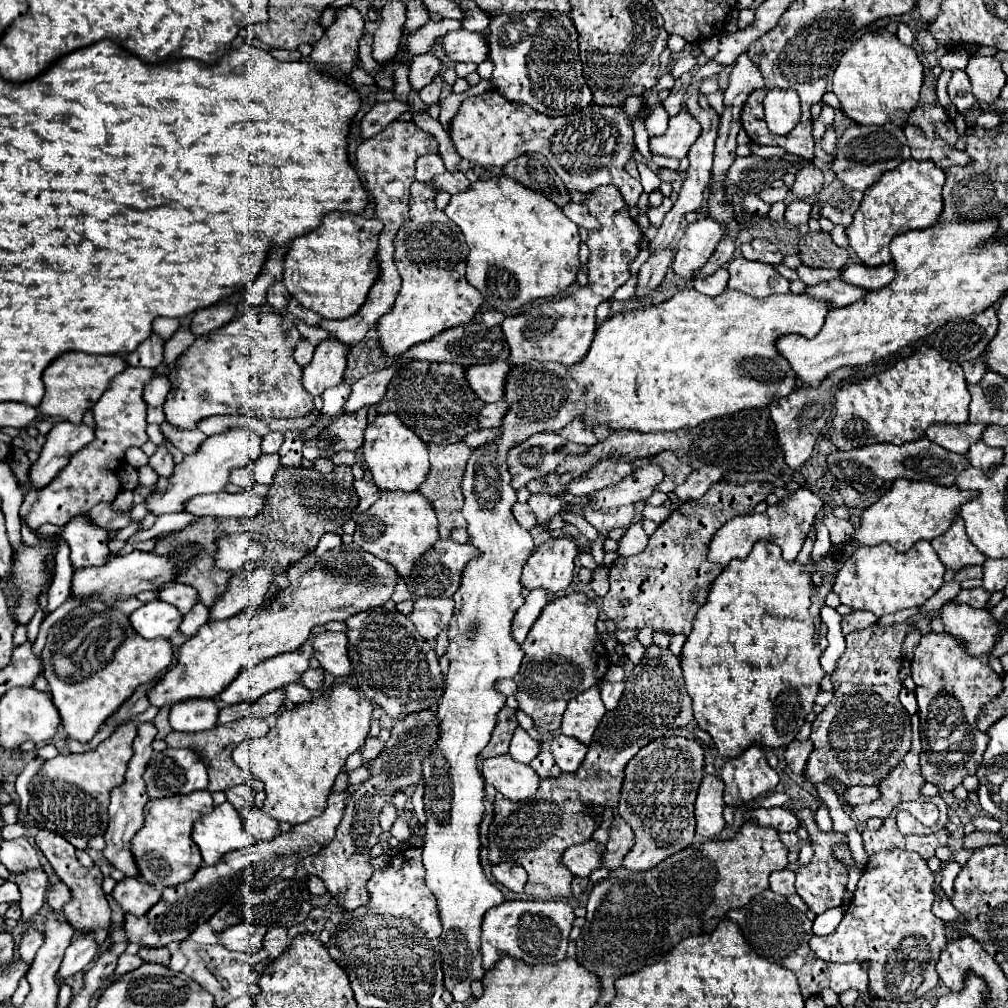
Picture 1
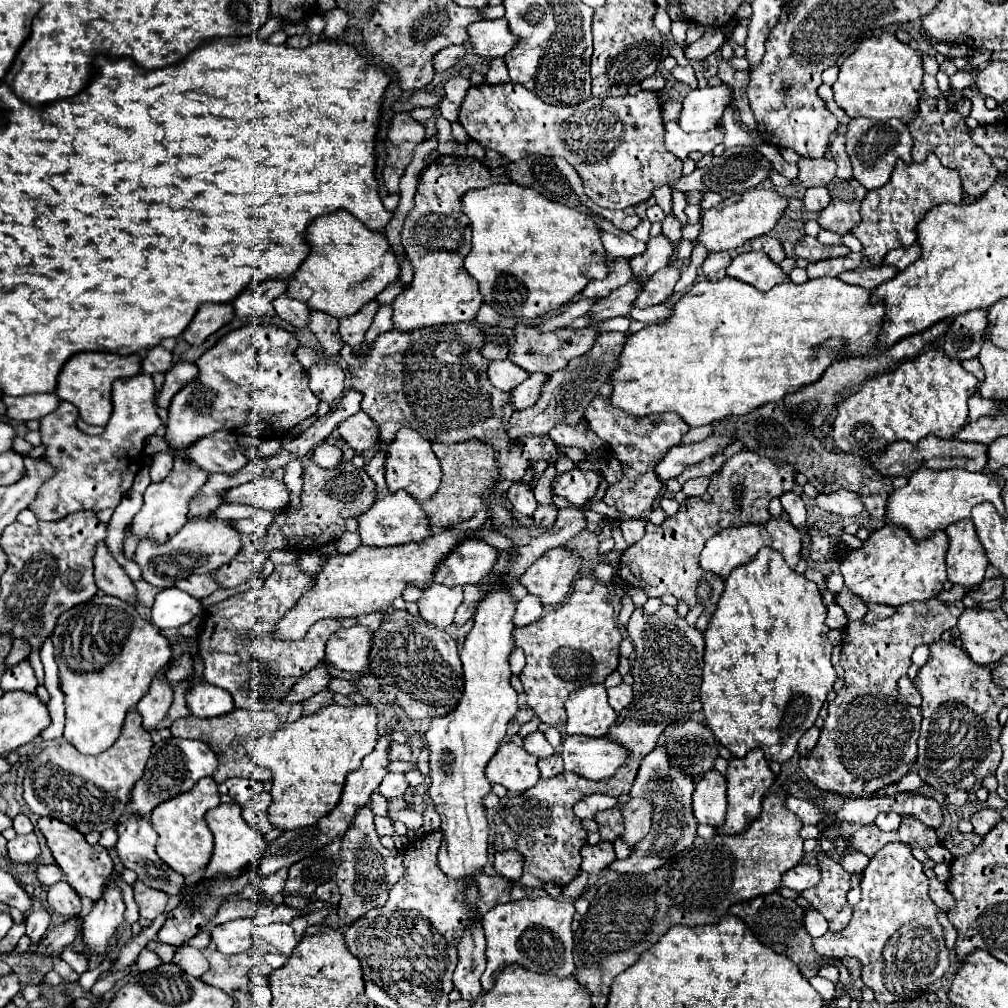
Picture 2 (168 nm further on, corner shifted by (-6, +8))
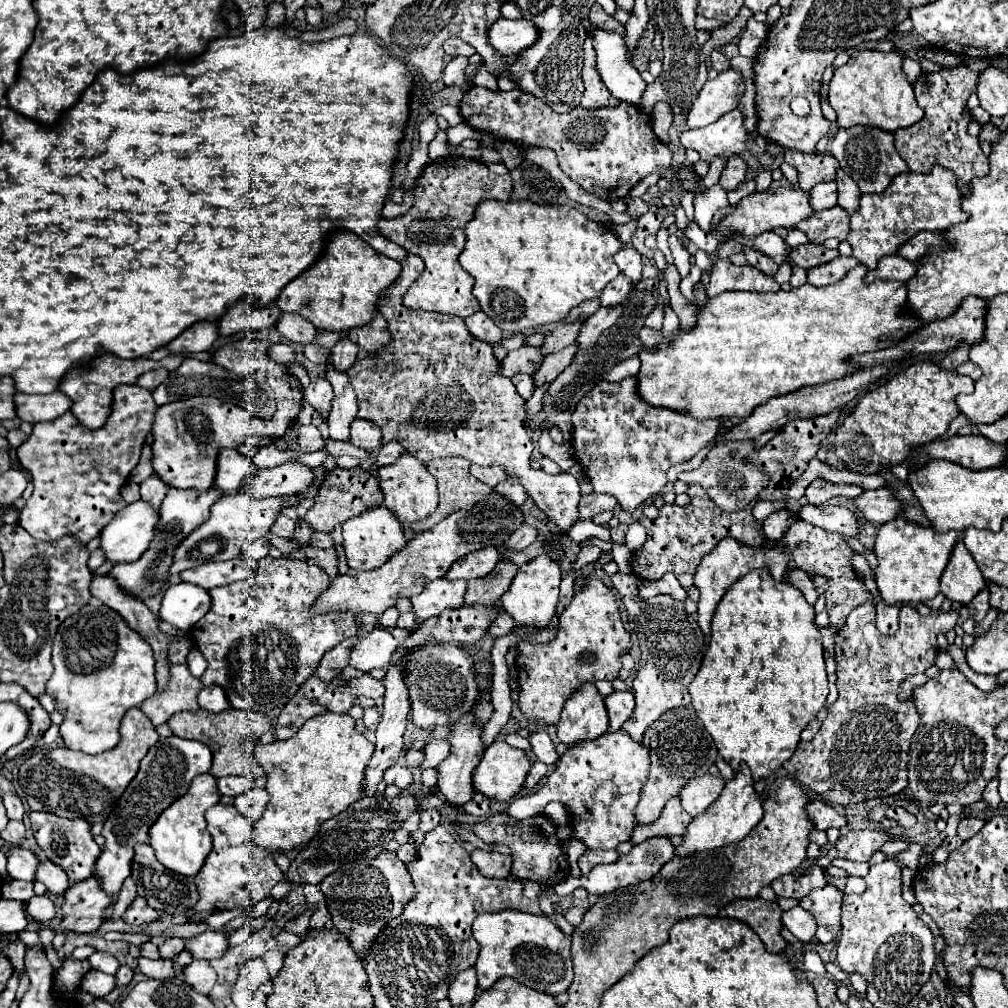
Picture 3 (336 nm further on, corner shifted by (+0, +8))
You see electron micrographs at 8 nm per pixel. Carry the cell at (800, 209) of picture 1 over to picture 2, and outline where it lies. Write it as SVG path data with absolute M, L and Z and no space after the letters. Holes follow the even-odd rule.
M812 187L806 191L806 197L804 197L804 207L808 211L816 211L820 213L822 209L828 207L828 201L830 201L830 191L826 187Z

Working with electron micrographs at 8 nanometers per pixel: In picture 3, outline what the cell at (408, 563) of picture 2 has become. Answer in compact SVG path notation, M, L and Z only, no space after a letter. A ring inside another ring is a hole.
M490 493L486 501L480 501L474 505L474 509L460 509L446 517L446 521L440 521L430 531L418 533L412 541L406 543L404 549L394 553L382 567L376 567L372 571L356 571L348 569L348 573L338 573L330 585L318 595L318 599L312 605L312 613L322 615L330 611L350 611L354 615L358 613L372 613L382 615L388 607L394 607L398 597L414 597L424 589L424 581L434 581L438 577L444 577L444 573L450 569L450 565L464 557L466 553L490 547L490 545L502 545L514 529L522 525L522 511L512 505L510 501L504 501L498 493Z

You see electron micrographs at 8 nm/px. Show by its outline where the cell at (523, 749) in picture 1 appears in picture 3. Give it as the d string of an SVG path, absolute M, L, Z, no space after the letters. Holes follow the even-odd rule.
M534 731L534 733L530 733L528 741L530 741L532 753L536 755L538 761L542 761L542 763L546 763L546 765L552 765L552 763L558 761L560 755L556 753L554 743L552 743L552 739L548 737L546 731Z

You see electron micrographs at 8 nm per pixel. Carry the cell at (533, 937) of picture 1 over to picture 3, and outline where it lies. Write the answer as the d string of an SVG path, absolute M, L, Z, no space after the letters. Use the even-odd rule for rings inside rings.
M512 909L482 913L474 919L472 935L480 945L478 961L474 965L480 989L490 989L500 977L512 977L522 985L550 995L560 995L570 987L570 937L566 937L546 915L530 915Z

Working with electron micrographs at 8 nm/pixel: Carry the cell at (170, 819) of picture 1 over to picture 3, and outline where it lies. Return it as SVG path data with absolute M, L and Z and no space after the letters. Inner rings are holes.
M206 773L202 777L196 777L188 793L160 813L160 817L150 827L150 845L156 851L156 859L164 867L180 875L196 875L202 869L208 853L212 851L212 839L210 833L206 831L204 813L218 801L220 801L220 791L216 787L216 779L210 773Z

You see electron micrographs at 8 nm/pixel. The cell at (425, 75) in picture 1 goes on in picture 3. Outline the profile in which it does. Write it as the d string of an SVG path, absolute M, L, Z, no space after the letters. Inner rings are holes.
M448 39L444 41L444 51L448 57L458 57L458 55L464 55L464 57L470 57L476 53L474 47L466 45L464 41L458 41L458 39Z

